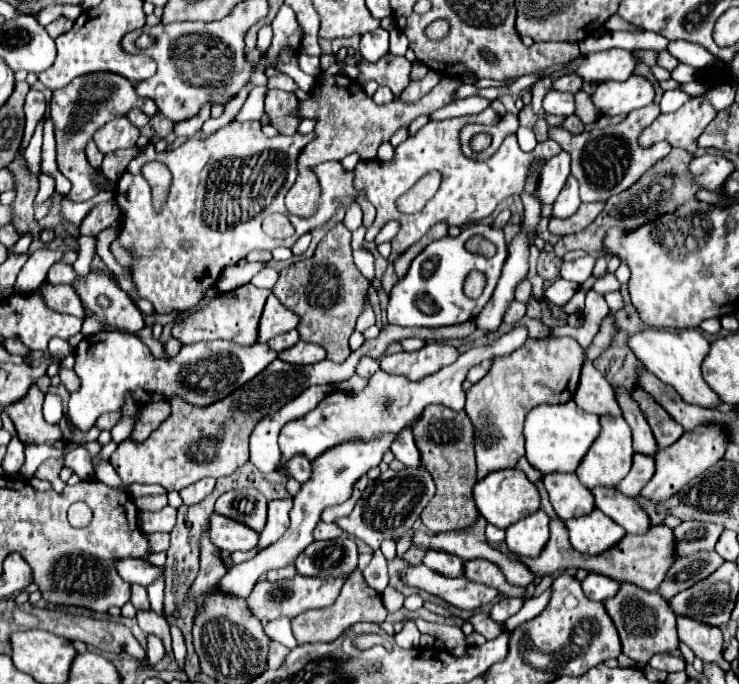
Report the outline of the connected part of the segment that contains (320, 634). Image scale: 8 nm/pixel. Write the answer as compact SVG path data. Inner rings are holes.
M355 569L355 573L351 573L351 577L343 585L343 589L333 605L323 607L323 609L309 609L293 619L293 635L299 643L329 643L329 641L335 641L345 629L349 629L357 621L383 623L385 617L387 617L387 611L381 603L381 595L377 591L373 591L365 583L361 571Z

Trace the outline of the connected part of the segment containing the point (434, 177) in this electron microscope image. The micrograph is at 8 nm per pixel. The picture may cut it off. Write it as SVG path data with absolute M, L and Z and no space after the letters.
M437 171L423 175L403 197L397 199L397 209L401 209L401 211L421 211L425 207L425 203L437 193L439 185L441 185L441 177L437 175Z

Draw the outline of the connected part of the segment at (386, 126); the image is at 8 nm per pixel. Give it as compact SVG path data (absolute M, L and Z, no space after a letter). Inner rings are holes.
M317 75L315 85L309 93L309 99L299 101L299 117L301 119L317 119L315 123L315 139L309 141L297 159L299 177L291 191L285 197L289 213L295 213L299 217L309 217L315 213L317 199L319 199L319 181L313 177L311 169L320 163L327 161L341 161L343 157L351 153L365 151L365 159L377 157L377 147L383 141L389 141L391 135L399 127L407 127L413 119L417 119L421 113L433 113L447 103L453 101L453 91L461 85L461 81L439 81L435 89L431 89L427 95L423 95L419 101L405 103L401 99L393 99L387 105L377 105L363 87L345 77L345 75Z

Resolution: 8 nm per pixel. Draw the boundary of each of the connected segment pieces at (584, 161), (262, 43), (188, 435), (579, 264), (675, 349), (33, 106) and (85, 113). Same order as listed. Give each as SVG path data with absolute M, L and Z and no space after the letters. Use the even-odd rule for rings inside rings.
M651 103L643 109L631 111L619 125L609 125L603 129L585 129L581 135L571 135L565 129L551 127L549 139L557 141L571 155L571 175L579 181L579 197L583 203L607 201L613 195L627 191L639 177L655 165L655 161L663 159L671 147L667 143L657 143L649 149L641 149L637 145L637 135L643 127L655 121L659 115L659 105Z
M265 25L265 27L259 29L259 35L257 35L257 49L259 49L259 53L261 55L267 53L269 45L271 45L271 25Z
M385 325L375 339L367 339L357 351L349 355L349 359L341 365L325 359L315 365L291 365L281 359L275 359L263 373L255 379L233 391L229 397L209 405L209 407L193 407L179 397L171 399L173 413L167 421L163 421L147 441L135 443L125 439L119 443L115 453L111 455L111 465L123 479L123 483L147 483L161 485L165 491L181 491L183 487L205 479L205 477L225 477L235 473L241 465L249 461L249 435L257 421L267 413L281 409L287 401L301 395L311 385L331 385L339 381L347 381L355 373L355 365L363 355L379 359L387 345L411 337L411 327Z
M585 255L581 259L575 259L571 263L563 263L561 265L561 277L581 285L583 281L587 281L591 277L593 265L595 265L595 257L589 257L589 255Z
M645 329L627 339L629 349L635 353L635 357L645 365L647 371L651 371L655 377L659 377L663 383L671 385L687 403L699 405L699 407L715 407L719 405L719 397L711 391L711 387L701 377L701 361L709 353L709 341L697 331L697 329Z
M31 89L29 95L27 95L27 101L25 101L25 117L27 117L27 125L25 125L25 135L23 135L19 153L23 153L23 151L27 149L29 139L33 137L33 131L35 131L37 123L39 123L39 121L43 119L43 115L45 115L45 107L47 107L45 95L43 95L41 91Z
M93 73L83 75L71 81L65 89L53 91L53 99L49 103L51 119L55 123L55 137L57 137L57 165L59 171L71 181L73 189L67 195L71 201L89 201L97 195L97 189L91 181L93 167L85 157L85 145L93 137L93 133L115 117L123 117L133 107L139 107L145 115L153 117L157 113L157 105L151 99L143 99L135 93L135 87L125 77L115 73Z

